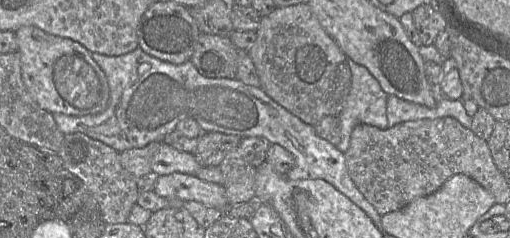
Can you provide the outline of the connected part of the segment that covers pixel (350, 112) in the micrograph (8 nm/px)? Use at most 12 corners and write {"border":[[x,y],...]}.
{"border":[[347,57],[351,89],[337,115],[349,148],[359,124],[389,128],[388,94],[366,67]]}

